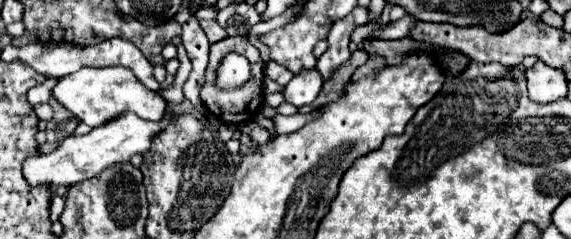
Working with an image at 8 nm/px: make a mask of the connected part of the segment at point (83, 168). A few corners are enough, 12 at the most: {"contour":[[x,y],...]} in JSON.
{"contour":[[123,112],[23,164],[29,184],[77,184],[145,154],[173,120]]}

